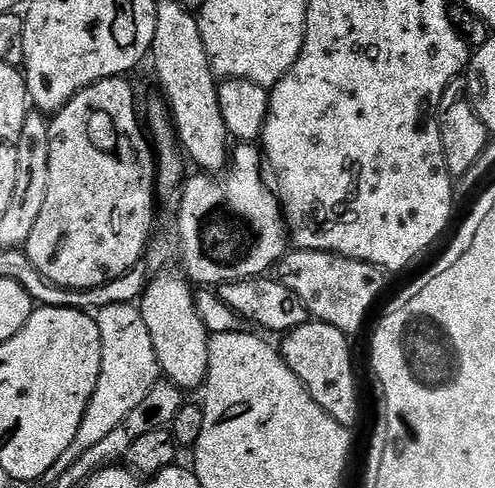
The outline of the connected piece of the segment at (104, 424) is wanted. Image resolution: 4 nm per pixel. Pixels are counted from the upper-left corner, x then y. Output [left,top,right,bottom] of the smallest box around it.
[65,304,162,460]

